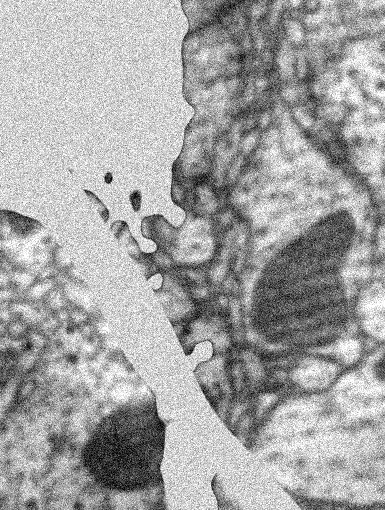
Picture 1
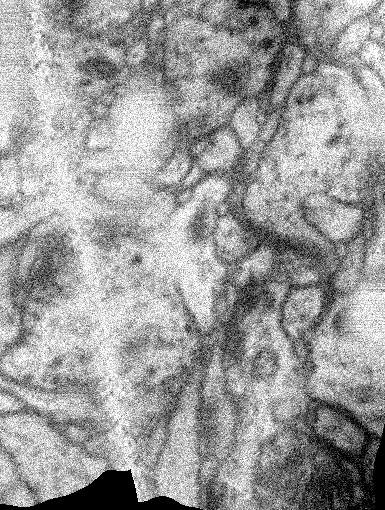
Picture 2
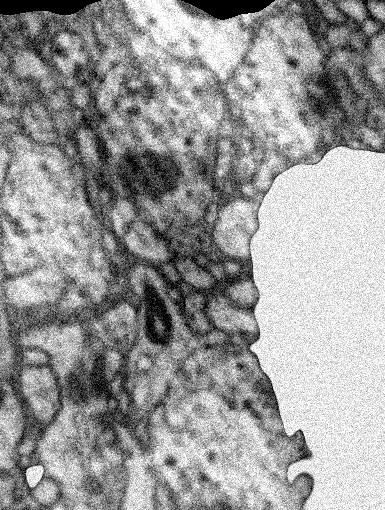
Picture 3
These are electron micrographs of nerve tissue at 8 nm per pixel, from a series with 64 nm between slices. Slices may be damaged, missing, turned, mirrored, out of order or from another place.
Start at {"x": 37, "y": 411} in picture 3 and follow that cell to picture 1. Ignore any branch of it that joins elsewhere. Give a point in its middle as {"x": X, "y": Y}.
{"x": 311, "y": 374}

